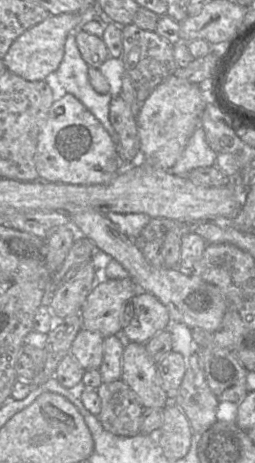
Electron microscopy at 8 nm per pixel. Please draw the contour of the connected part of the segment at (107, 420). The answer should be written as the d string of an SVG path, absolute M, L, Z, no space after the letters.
M122 379L102 383L97 394L101 400L101 411L97 419L106 431L121 437L141 434L144 407Z

